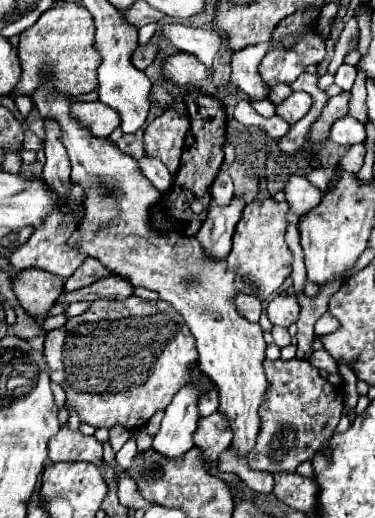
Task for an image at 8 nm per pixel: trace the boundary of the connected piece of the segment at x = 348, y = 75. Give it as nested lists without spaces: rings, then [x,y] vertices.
[[[343,63],[343,65],[337,69],[337,73],[335,73],[335,83],[337,83],[337,81],[355,81],[355,73],[357,73],[357,69],[355,69],[353,65]]]

